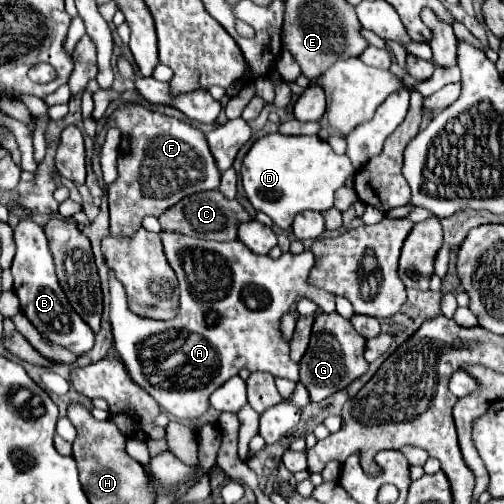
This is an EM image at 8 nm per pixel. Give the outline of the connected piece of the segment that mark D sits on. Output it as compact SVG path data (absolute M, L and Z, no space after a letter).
M279 132L255 140L243 158L241 168L243 188L253 208L271 216L283 230L287 230L293 224L295 214L303 210L325 212L333 208L335 190L345 186L351 174L355 174L351 160L335 154L319 136L285 136Z

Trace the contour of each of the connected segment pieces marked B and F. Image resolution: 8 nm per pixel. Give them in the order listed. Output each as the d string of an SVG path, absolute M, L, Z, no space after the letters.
M21 218L21 222L15 228L15 242L17 242L17 252L11 264L11 272L15 278L13 290L21 300L21 312L49 342L61 344L71 352L75 352L77 356L87 354L95 344L95 334L81 320L81 316L69 306L65 292L59 286L53 256L43 226L39 226L31 218Z
M133 104L115 110L107 122L107 128L111 126L123 132L117 166L119 176L107 188L113 236L133 236L145 216L165 212L181 198L195 192L217 190L221 172L209 152L203 130Z

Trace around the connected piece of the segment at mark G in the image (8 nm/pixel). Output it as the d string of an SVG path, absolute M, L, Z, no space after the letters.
M337 312L315 316L309 348L299 360L299 382L307 388L311 402L321 402L329 398L333 392L347 388L353 380L361 378L367 372L369 362L363 358L365 344L367 340L357 334L351 322L341 318Z

